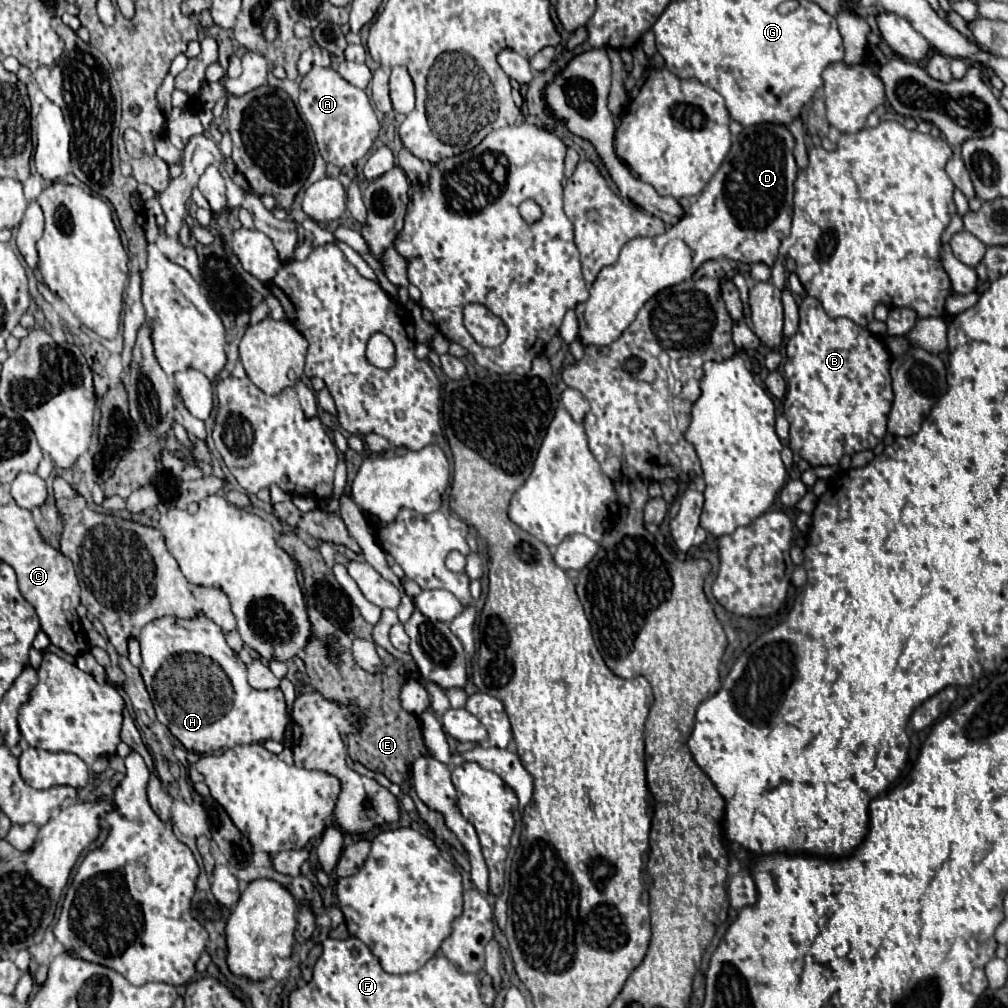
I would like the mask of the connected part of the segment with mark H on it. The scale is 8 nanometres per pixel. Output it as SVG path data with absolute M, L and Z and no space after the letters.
M198 614L194 620L176 620L170 616L158 618L146 624L138 636L142 648L142 678L152 700L168 718L168 730L190 752L212 754L216 750L228 750L238 744L252 744L264 740L282 740L288 724L286 704L280 688L258 692L246 680L246 666L238 654L226 644L224 632L206 616Z

